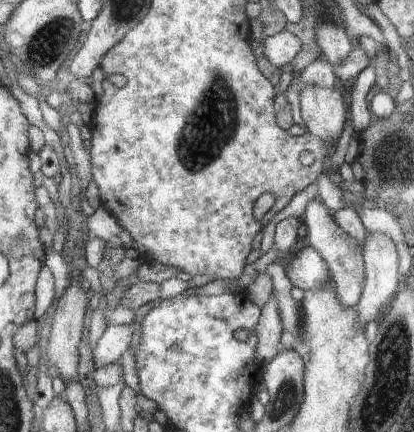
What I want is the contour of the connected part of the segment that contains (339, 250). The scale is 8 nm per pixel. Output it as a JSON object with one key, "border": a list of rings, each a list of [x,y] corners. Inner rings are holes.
{"border":[[[320,196],[313,197],[307,203],[307,209],[301,219],[307,226],[305,242],[308,246],[315,247],[323,255],[323,259],[327,259],[327,265],[329,265],[331,277],[333,277],[335,297],[337,297],[339,305],[343,305],[343,307],[357,306],[365,282],[364,259],[359,243],[339,228],[339,225],[335,223],[333,211],[326,207]]]}

